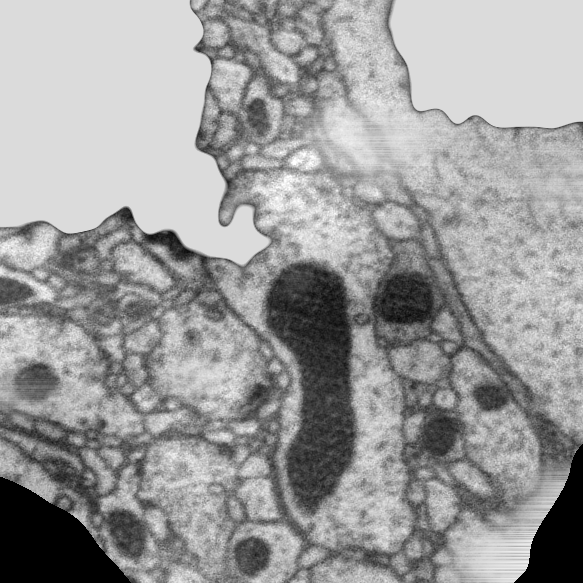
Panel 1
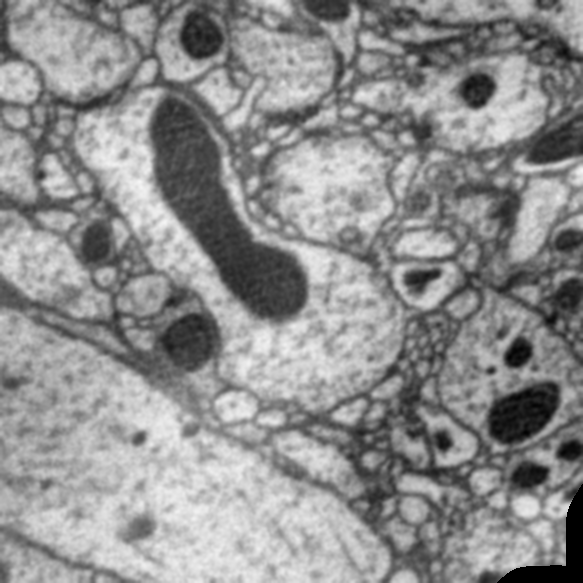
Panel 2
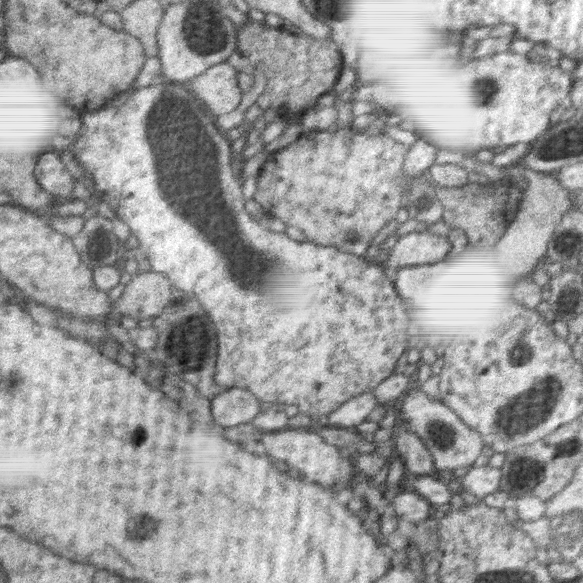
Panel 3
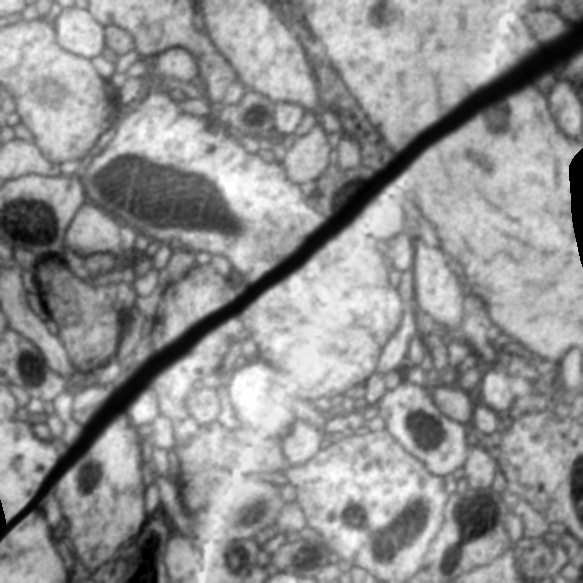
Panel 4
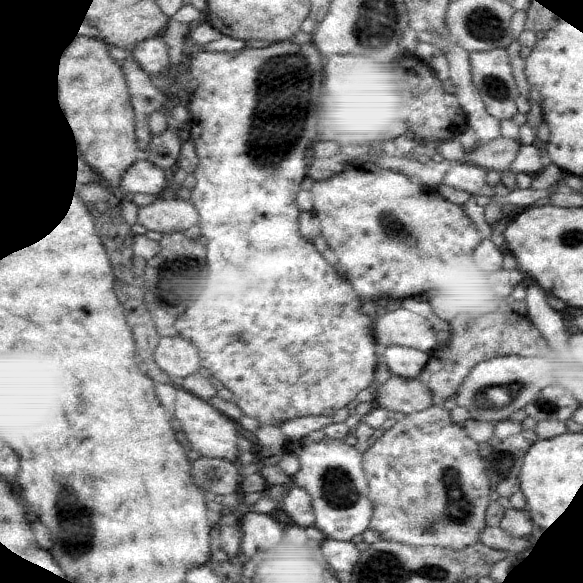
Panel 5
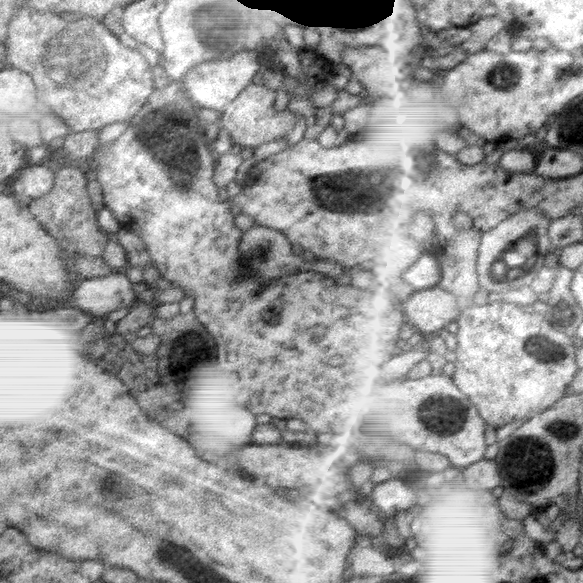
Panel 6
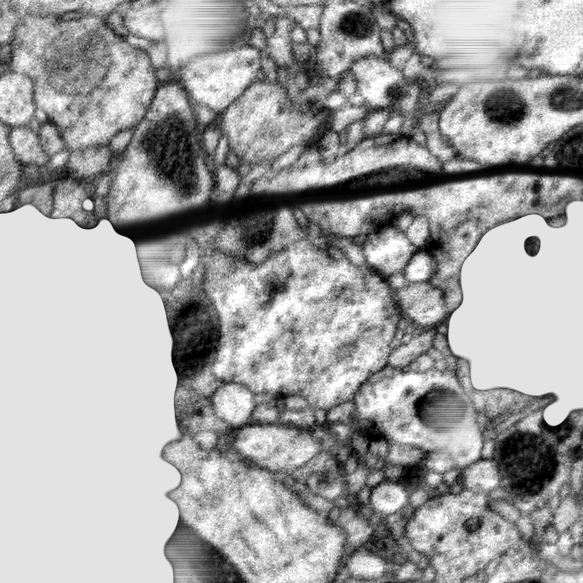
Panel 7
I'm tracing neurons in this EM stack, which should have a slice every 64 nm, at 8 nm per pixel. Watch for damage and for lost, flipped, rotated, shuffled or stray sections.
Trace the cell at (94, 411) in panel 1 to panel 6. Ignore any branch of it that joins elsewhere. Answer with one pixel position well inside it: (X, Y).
(503, 97)

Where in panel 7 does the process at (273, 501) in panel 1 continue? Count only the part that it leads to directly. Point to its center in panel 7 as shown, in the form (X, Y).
(218, 79)

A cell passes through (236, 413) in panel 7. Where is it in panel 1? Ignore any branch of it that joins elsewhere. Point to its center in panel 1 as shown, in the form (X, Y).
(395, 221)

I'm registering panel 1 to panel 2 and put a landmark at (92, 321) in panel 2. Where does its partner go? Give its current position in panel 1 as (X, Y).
(480, 364)

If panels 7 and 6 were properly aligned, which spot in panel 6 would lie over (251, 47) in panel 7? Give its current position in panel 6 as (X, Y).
(249, 49)

